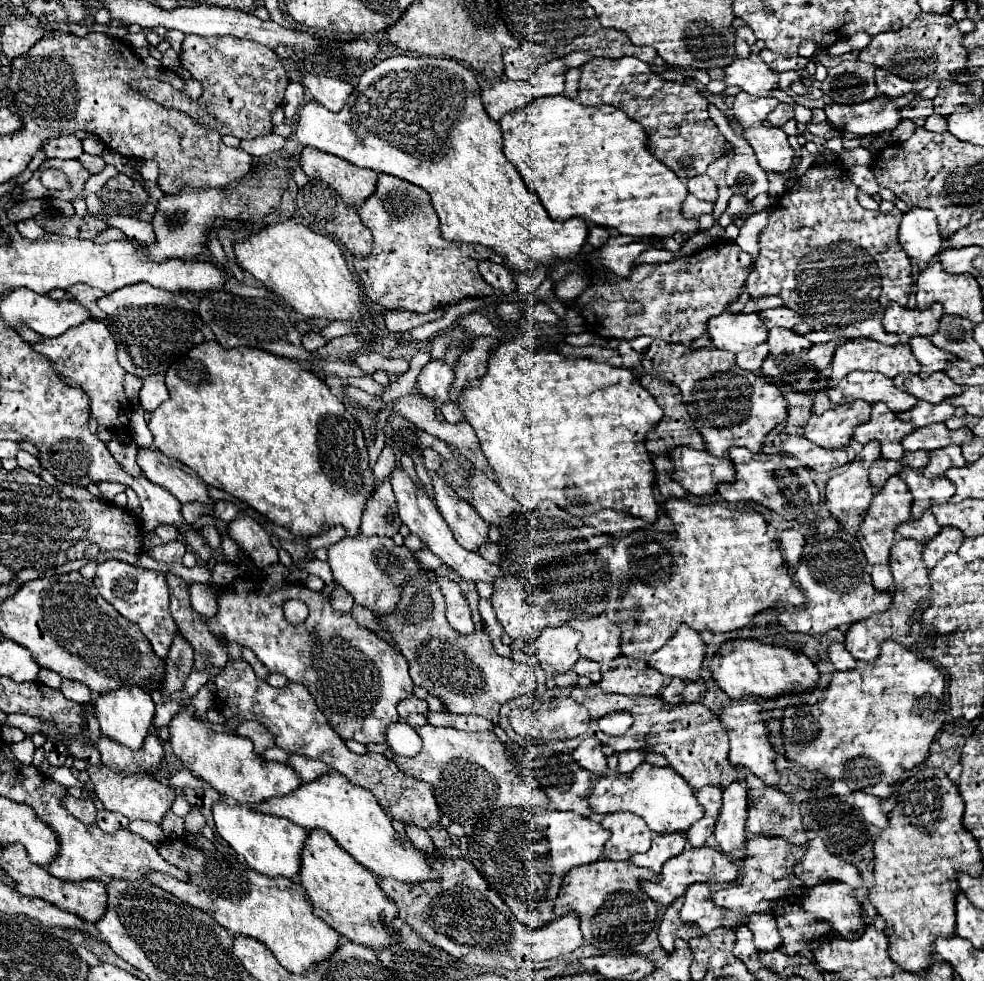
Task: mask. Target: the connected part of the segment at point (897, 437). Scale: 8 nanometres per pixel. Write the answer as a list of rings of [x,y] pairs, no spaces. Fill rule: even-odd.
[[[878,402],[872,406],[872,420],[854,428],[854,440],[866,444],[870,440],[878,440],[882,444],[882,458],[900,460],[904,456],[904,448],[900,440],[914,432],[916,426],[910,422],[902,422],[896,412],[892,412],[886,404]]]

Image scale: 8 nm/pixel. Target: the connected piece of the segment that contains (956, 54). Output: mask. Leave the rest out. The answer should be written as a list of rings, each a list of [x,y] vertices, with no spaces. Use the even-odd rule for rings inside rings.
[[[920,14],[910,26],[900,28],[898,32],[882,32],[874,36],[872,42],[860,50],[858,58],[878,68],[886,68],[888,72],[906,80],[944,80],[958,70],[966,72],[968,52],[960,46],[960,40],[962,32],[956,28],[956,20],[950,14],[936,16],[936,22],[932,20],[932,14]]]

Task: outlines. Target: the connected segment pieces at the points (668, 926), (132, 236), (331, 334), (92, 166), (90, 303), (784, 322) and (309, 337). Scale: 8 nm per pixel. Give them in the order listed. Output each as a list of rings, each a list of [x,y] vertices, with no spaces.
[[[680,897],[667,906],[660,921],[658,940],[660,940],[660,946],[666,952],[674,950],[674,938],[689,940],[702,936],[702,932],[696,928],[696,924],[684,922],[680,918],[680,909],[683,906],[683,902],[683,897]]]
[[[112,216],[108,218],[110,226],[120,228],[128,240],[132,242],[140,242],[140,244],[152,244],[154,240],[154,228],[150,222],[140,222],[136,218],[128,218],[128,216]]]
[[[332,322],[328,328],[322,330],[322,336],[326,340],[332,340],[332,338],[338,338],[338,336],[348,336],[348,334],[354,334],[356,328],[354,324],[350,322]]]
[[[82,154],[78,160],[82,160],[82,164],[88,168],[90,174],[98,174],[98,172],[102,172],[102,168],[106,166],[106,162],[104,162],[102,158],[90,156],[90,154]]]
[[[74,284],[74,288],[70,288],[70,290],[68,290],[68,294],[70,294],[70,298],[74,298],[74,300],[76,300],[76,302],[80,302],[82,306],[86,306],[86,308],[90,310],[92,318],[100,318],[100,320],[104,320],[104,318],[106,318],[106,316],[104,316],[104,312],[96,306],[96,300],[98,300],[100,296],[104,296],[102,292],[94,290],[94,288],[86,286],[86,284]]]
[[[774,308],[774,310],[762,310],[758,312],[758,316],[762,316],[762,322],[766,324],[766,328],[774,328],[774,326],[782,326],[782,328],[794,328],[796,324],[802,322],[802,318],[788,308]]]
[[[310,331],[303,335],[302,344],[310,352],[314,352],[317,349],[323,347],[327,341],[319,334]]]

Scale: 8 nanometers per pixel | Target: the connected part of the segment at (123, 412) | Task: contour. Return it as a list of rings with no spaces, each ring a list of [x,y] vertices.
[[[86,320],[70,328],[66,334],[62,334],[60,340],[42,338],[38,344],[32,344],[32,348],[48,356],[56,366],[56,372],[76,382],[90,396],[90,410],[98,424],[110,430],[124,430],[128,426],[132,416],[132,406],[122,388],[122,378],[126,370],[116,360],[116,344],[104,322]]]

